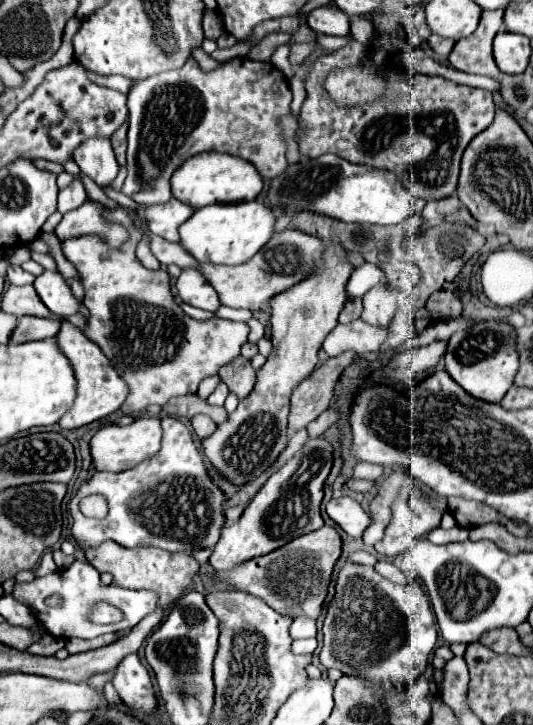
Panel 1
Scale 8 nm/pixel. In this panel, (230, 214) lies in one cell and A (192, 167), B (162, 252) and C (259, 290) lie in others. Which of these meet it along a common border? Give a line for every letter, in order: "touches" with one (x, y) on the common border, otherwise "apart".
A: touches (225, 203)
B: touches (188, 252)
C: touches (241, 263)

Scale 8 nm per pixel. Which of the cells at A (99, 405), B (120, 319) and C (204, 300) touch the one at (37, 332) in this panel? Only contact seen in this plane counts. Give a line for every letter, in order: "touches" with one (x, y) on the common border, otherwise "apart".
A: touches (59, 329)
B: apart
C: apart

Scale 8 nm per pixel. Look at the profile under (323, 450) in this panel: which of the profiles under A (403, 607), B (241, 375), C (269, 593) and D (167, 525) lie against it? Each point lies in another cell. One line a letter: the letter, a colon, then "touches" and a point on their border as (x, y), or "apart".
A: apart
B: apart
C: touches (270, 552)
D: touches (220, 536)

